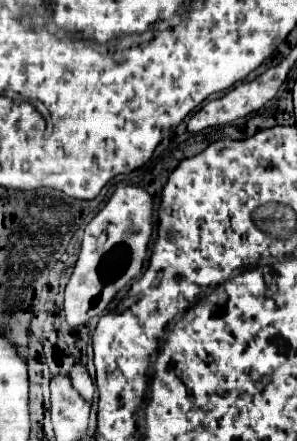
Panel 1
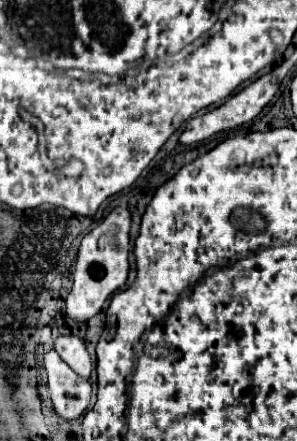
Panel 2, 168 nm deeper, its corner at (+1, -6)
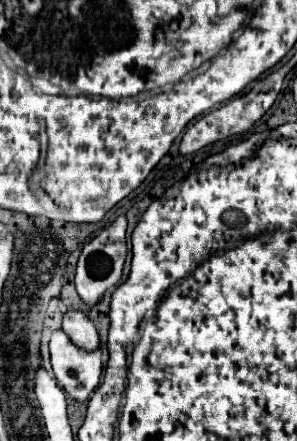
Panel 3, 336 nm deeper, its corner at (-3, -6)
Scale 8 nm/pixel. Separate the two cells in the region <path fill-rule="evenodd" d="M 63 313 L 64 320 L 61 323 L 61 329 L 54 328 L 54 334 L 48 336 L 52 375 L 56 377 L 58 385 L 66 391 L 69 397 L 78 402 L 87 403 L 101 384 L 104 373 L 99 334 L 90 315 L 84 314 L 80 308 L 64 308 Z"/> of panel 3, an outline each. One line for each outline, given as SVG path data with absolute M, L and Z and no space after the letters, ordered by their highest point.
M64 308L63 313L61 329L66 332L76 347L85 351L100 347L99 334L89 314L84 314L80 308Z
M54 328L54 334L49 335L49 351L51 355L51 368L53 368L54 377L58 381L58 385L66 391L67 395L78 402L87 403L92 394L101 384L104 373L104 363L102 358L102 349L85 351L85 349L76 347L72 343L66 332L62 329Z

